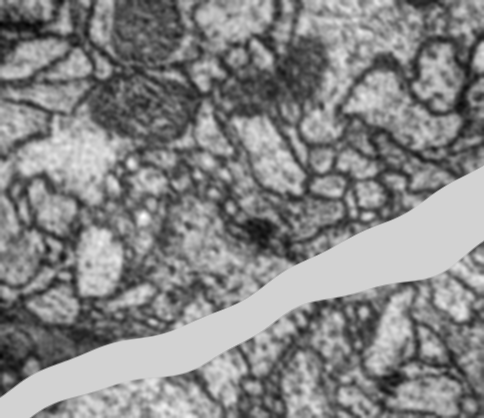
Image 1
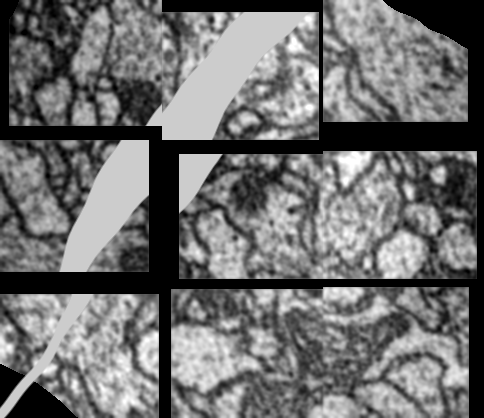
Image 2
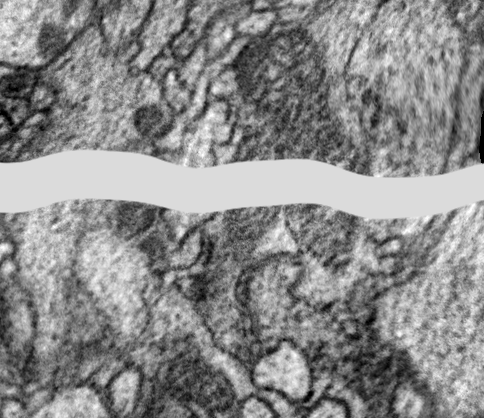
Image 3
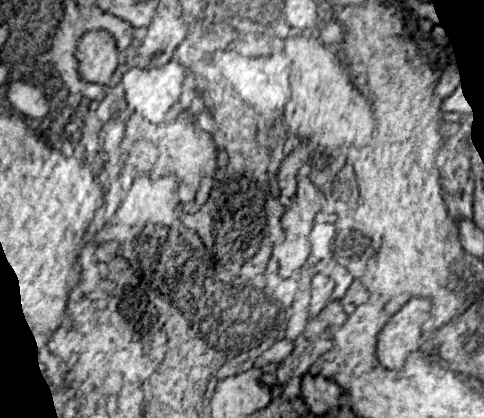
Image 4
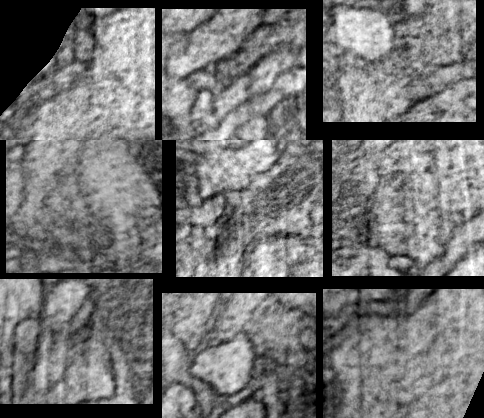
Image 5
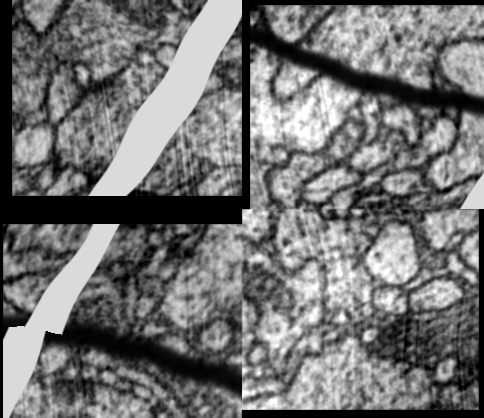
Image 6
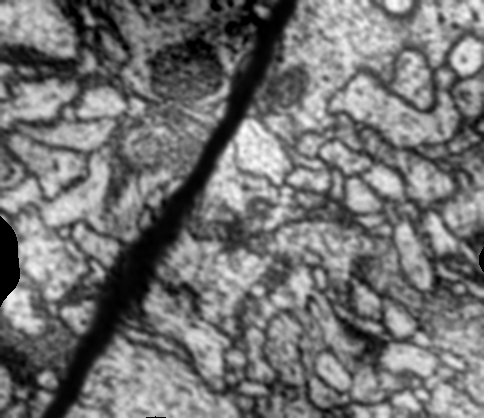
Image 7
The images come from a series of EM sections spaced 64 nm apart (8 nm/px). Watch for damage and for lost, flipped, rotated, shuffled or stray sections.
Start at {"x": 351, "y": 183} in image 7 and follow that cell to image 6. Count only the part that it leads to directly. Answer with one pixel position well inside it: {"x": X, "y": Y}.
{"x": 337, "y": 208}

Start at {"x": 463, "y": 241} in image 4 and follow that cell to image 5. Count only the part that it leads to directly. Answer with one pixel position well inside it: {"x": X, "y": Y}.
{"x": 83, "y": 47}

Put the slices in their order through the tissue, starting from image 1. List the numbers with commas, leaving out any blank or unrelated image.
1, 7, 2, 6, 5, 3, 4

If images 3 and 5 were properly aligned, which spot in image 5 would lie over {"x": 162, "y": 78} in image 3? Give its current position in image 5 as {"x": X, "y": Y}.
{"x": 195, "y": 94}

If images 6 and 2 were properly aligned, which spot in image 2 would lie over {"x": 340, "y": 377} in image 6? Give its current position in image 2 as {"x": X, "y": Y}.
{"x": 406, "y": 89}

